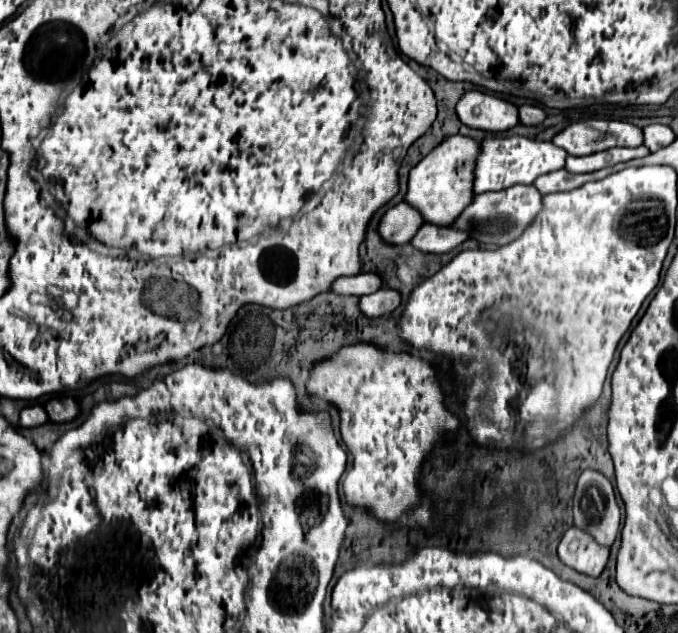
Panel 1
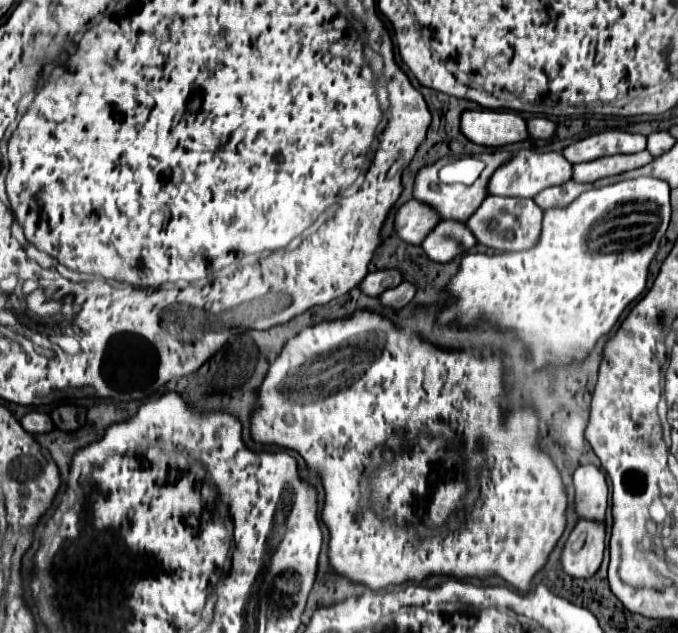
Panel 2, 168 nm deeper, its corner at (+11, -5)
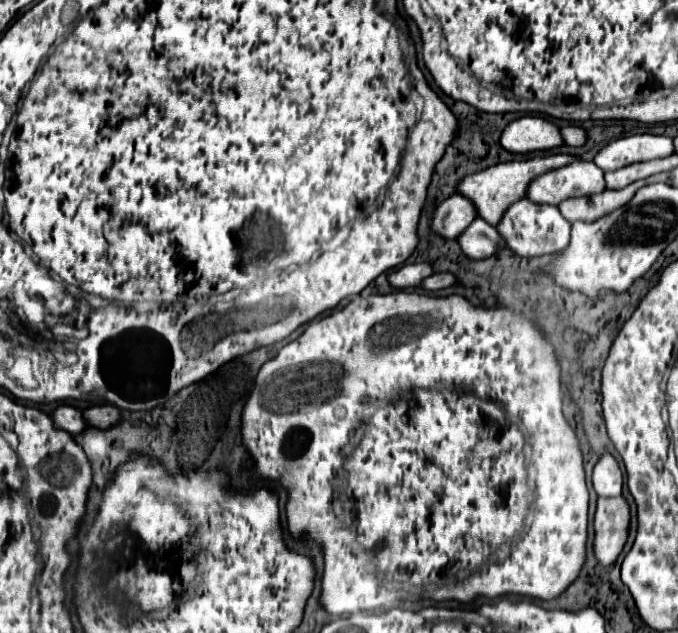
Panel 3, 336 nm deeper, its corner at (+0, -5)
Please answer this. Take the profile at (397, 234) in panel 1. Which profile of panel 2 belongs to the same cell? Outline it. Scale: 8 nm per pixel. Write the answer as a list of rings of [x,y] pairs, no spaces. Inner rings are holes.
[[[411,200],[411,202],[403,204],[401,210],[397,212],[395,230],[405,242],[421,244],[423,238],[429,236],[433,226],[437,226],[439,222],[441,222],[441,218],[439,218],[437,210],[429,208],[427,204],[419,202],[419,200]]]

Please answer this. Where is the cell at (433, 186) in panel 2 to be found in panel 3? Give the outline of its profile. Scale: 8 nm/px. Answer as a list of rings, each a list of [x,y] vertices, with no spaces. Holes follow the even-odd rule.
[[[550,154],[550,156],[536,156],[536,158],[528,158],[528,160],[512,160],[512,162],[502,162],[496,166],[490,166],[488,170],[476,172],[476,174],[466,174],[458,184],[456,184],[456,192],[464,198],[468,198],[478,216],[484,218],[488,224],[496,224],[498,218],[504,214],[504,208],[508,208],[512,202],[524,198],[526,194],[526,186],[532,178],[536,178],[538,174],[544,174],[548,168],[560,168],[568,162],[574,162],[574,156],[566,156],[566,154]]]

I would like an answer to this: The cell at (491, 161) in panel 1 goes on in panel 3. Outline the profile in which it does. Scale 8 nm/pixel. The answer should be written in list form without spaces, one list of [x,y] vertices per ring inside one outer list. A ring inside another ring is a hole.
[[[576,160],[534,178],[526,188],[526,198],[536,204],[556,206],[570,196],[588,196],[604,188],[604,172],[594,162]]]

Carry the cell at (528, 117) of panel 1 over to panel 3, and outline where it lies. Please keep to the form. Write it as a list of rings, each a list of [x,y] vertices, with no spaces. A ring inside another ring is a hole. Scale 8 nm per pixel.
[[[572,124],[560,128],[560,136],[562,136],[564,144],[568,144],[568,146],[582,146],[582,144],[586,142],[586,132],[584,132],[584,128],[572,126]]]

